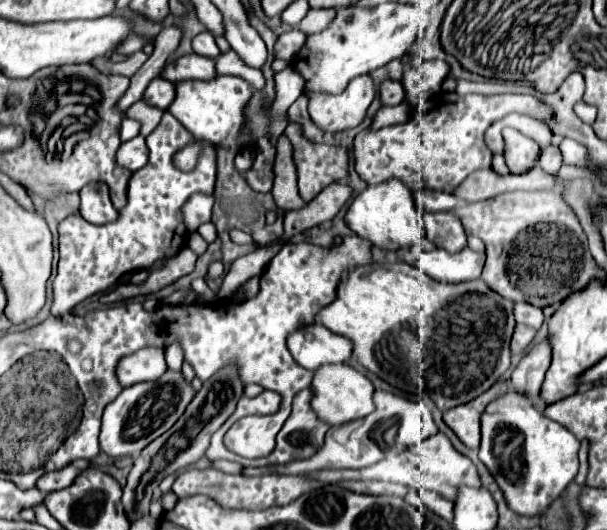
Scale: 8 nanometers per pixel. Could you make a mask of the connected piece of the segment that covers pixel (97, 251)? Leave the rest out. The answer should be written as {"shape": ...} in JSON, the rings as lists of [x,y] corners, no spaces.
{"shape":[[[164,112],[158,128],[146,138],[150,158],[144,168],[132,174],[128,186],[128,204],[120,210],[120,218],[116,222],[96,226],[86,222],[82,216],[72,214],[60,222],[60,260],[56,278],[52,282],[52,316],[68,314],[76,304],[80,304],[88,296],[114,288],[122,274],[150,268],[154,260],[170,256],[174,250],[186,246],[188,238],[186,228],[182,224],[180,206],[196,192],[212,194],[216,180],[216,154],[212,146],[204,146],[196,170],[182,174],[174,168],[174,152],[192,140],[194,136],[170,112]]]}

